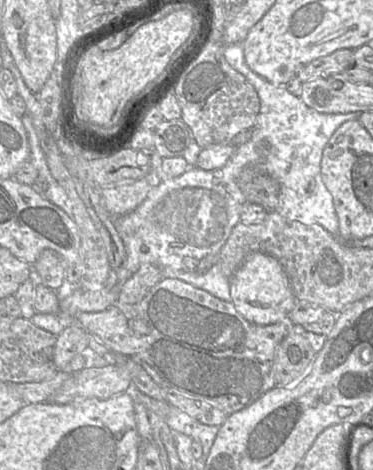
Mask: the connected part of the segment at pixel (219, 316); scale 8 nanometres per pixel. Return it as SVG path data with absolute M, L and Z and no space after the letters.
M162 278L136 305L136 319L128 320L116 305L100 312L80 312L77 324L94 335L116 354L148 364L171 389L207 402L227 415L251 405L277 386L273 376L275 352L282 340L295 331L289 317L270 325L256 325L246 320L231 302L178 279Z

